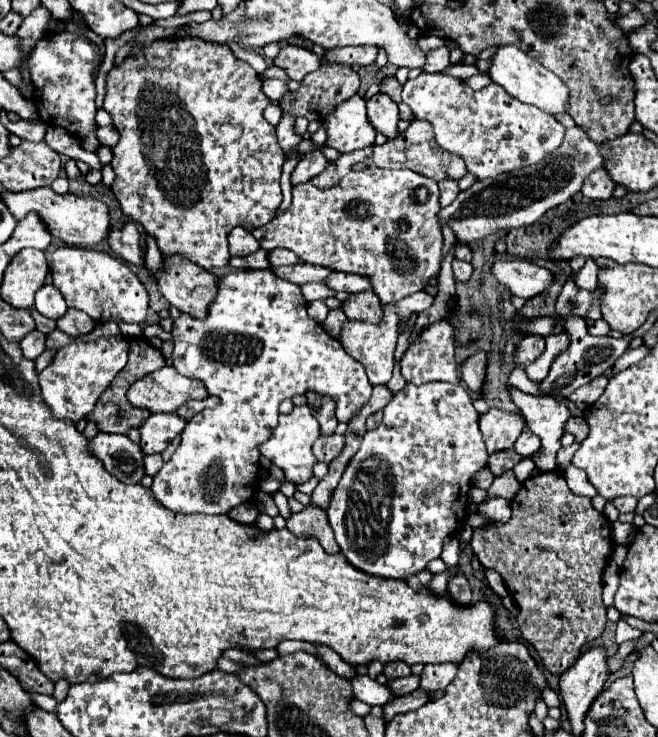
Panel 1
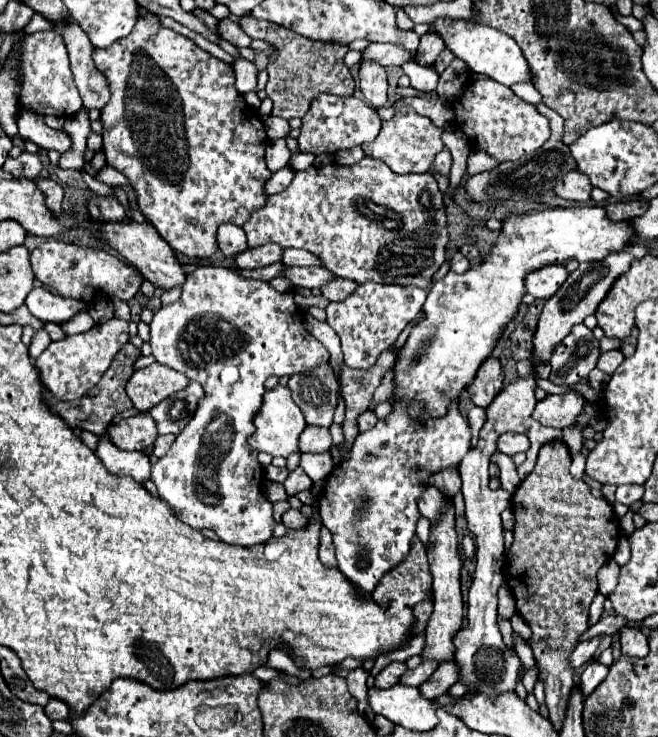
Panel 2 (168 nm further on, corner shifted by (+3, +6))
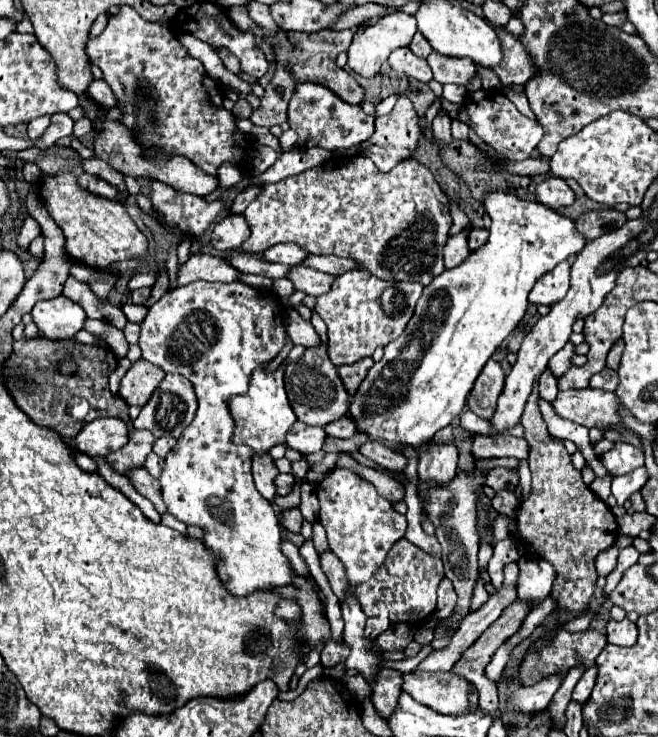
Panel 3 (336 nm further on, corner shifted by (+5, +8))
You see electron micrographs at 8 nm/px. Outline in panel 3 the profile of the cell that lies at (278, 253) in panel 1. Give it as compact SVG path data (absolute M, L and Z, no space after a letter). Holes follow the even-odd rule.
M308 255L306 261L302 261L302 265L308 265L312 269L318 269L322 273L330 273L336 277L350 271L350 269L356 269L356 261L342 259L336 255Z

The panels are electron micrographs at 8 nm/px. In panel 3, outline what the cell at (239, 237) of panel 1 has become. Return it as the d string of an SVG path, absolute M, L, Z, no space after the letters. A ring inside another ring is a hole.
M242 215L224 217L212 231L212 247L216 251L238 251L240 245L250 237L248 223Z

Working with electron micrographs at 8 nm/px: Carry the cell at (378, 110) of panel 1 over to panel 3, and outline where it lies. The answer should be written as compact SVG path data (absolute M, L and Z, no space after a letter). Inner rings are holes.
M394 13L378 19L374 25L370 25L364 31L358 31L352 39L352 45L348 47L348 67L356 71L364 79L374 79L380 73L382 63L388 59L388 55L398 49L410 45L412 37L416 33L416 17L406 13Z

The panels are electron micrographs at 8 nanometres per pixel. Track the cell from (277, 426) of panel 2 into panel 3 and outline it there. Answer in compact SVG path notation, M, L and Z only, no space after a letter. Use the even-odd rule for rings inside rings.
M258 367L252 373L250 389L246 395L230 399L230 411L236 421L234 443L246 445L254 453L268 453L274 445L286 443L286 431L296 423L294 411L290 409L286 391L284 391L284 371L276 369L274 373L264 373L264 367Z

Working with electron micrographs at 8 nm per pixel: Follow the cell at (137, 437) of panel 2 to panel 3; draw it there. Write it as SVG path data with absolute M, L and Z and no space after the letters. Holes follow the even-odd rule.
M116 417L94 419L72 439L72 445L90 457L106 455L126 445L130 429L132 429L130 423Z

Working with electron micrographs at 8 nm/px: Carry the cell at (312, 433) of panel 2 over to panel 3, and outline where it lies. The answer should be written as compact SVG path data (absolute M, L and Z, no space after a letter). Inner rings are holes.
M296 421L286 433L286 445L300 451L302 455L320 451L324 445L324 439L326 439L324 429L314 429L302 421Z

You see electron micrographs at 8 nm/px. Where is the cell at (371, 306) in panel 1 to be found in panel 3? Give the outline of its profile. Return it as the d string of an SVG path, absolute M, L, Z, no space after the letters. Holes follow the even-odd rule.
M304 265L292 267L288 279L294 283L294 287L298 291L304 291L306 295L314 295L314 297L328 293L330 285L334 283L334 277L330 277L328 273L320 273L320 271L314 271L310 267L304 267Z

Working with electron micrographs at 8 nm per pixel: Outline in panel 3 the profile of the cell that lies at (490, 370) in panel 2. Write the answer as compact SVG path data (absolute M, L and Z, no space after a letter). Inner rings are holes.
M490 359L470 391L468 399L470 411L474 411L482 419L490 419L490 415L496 409L496 399L502 393L502 387L504 387L504 371L498 361Z

